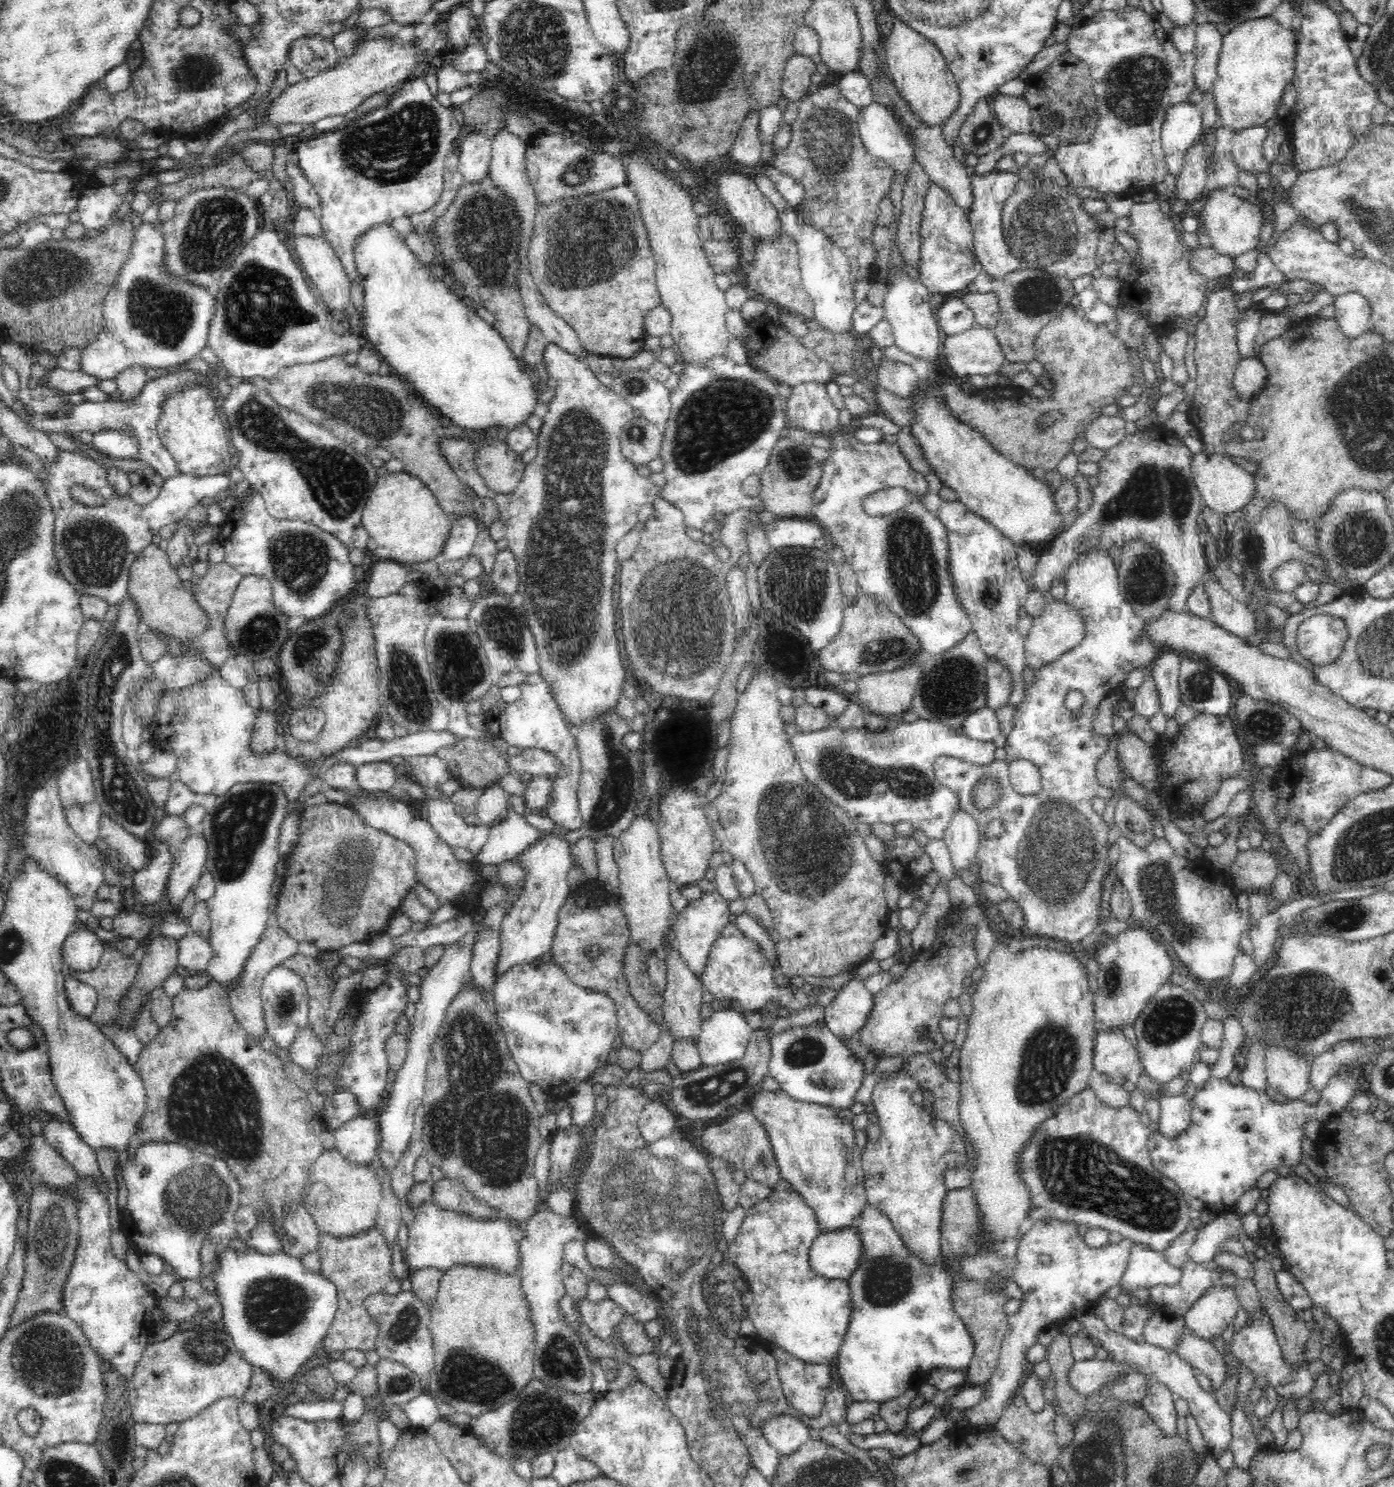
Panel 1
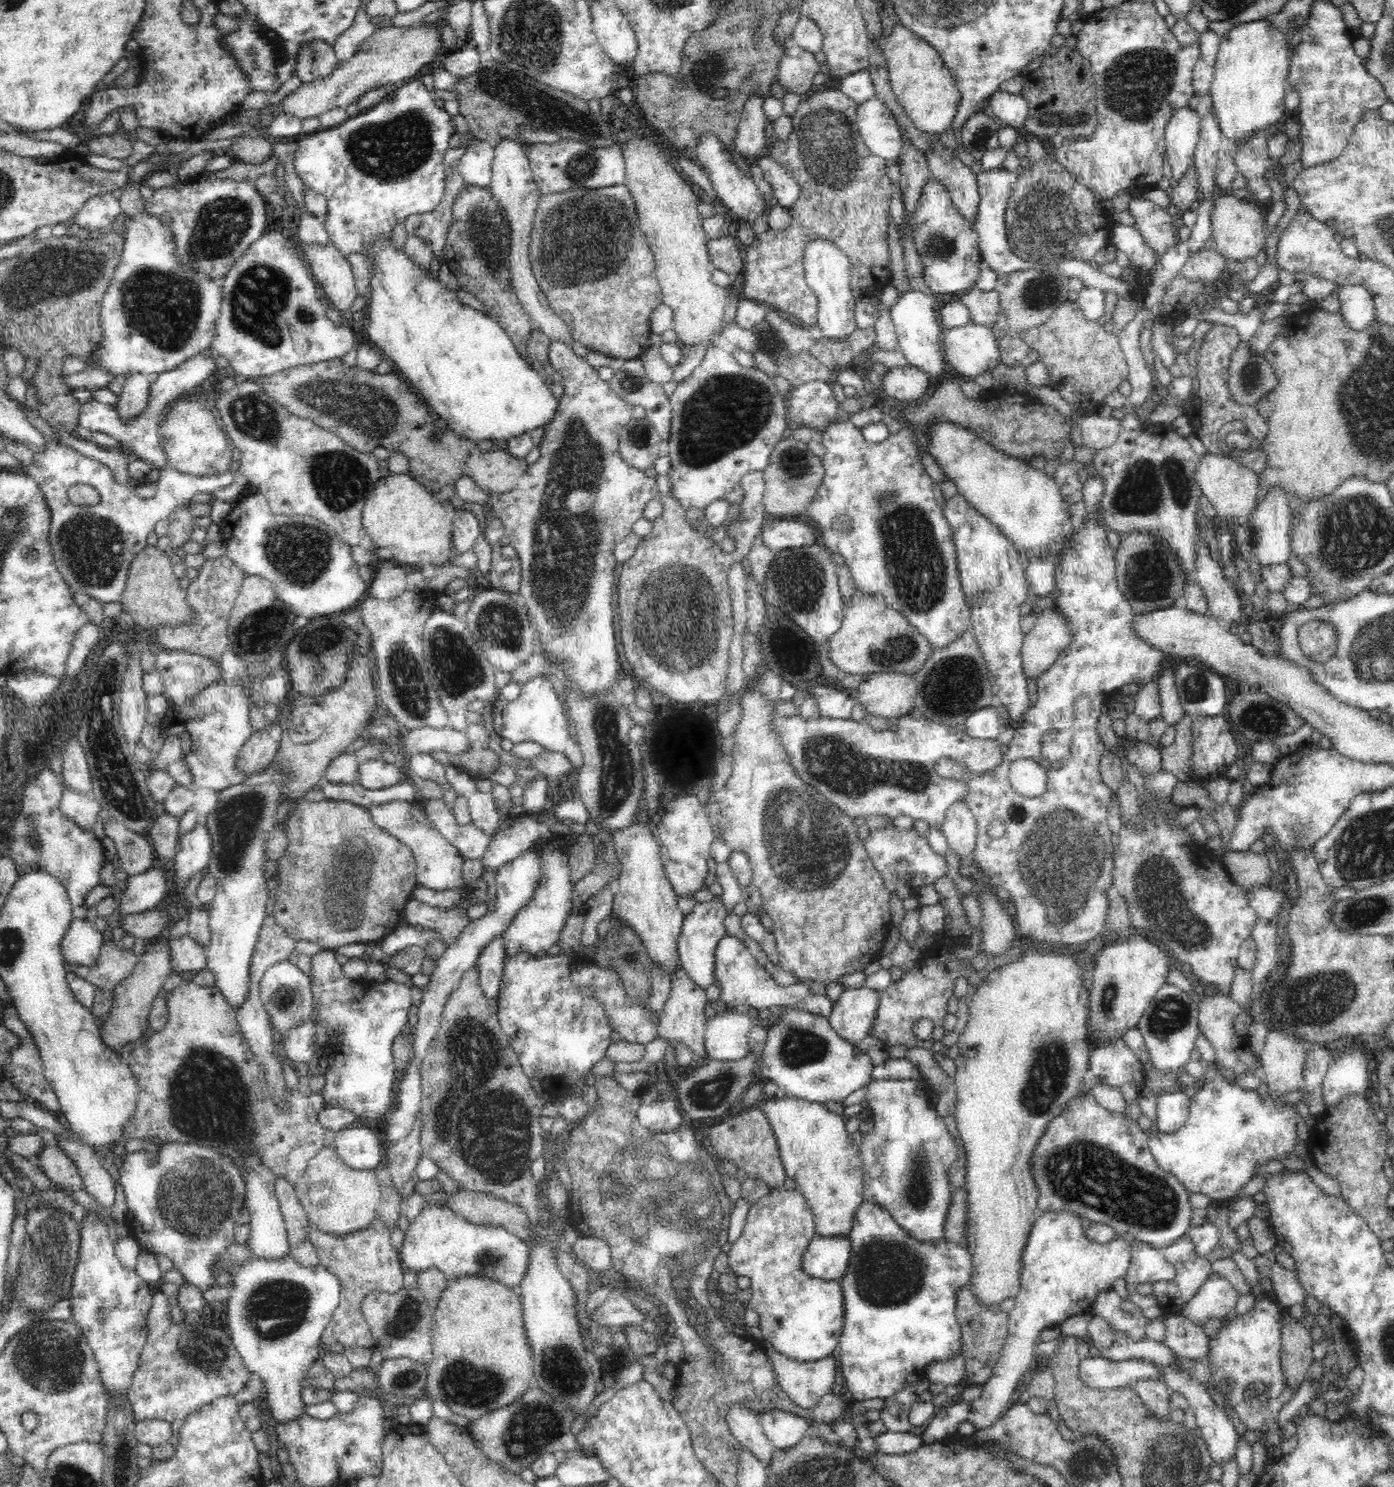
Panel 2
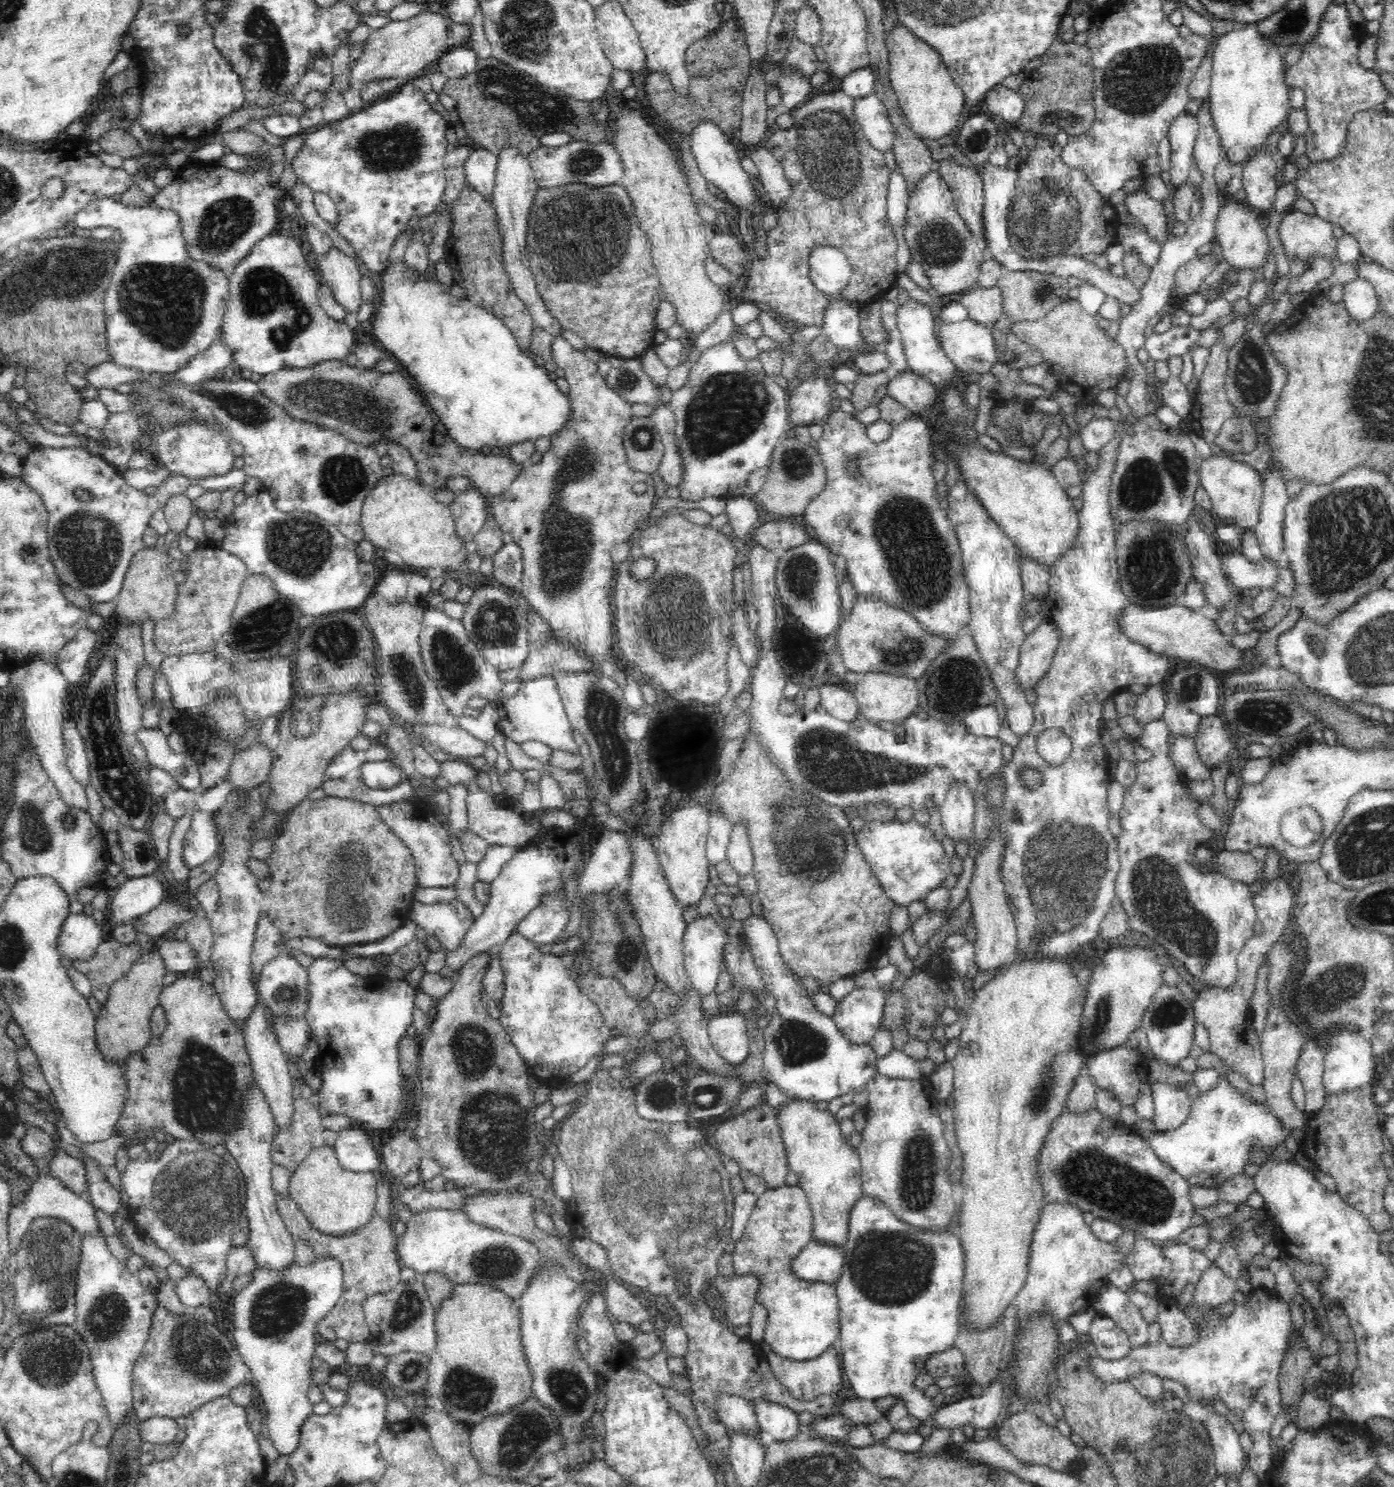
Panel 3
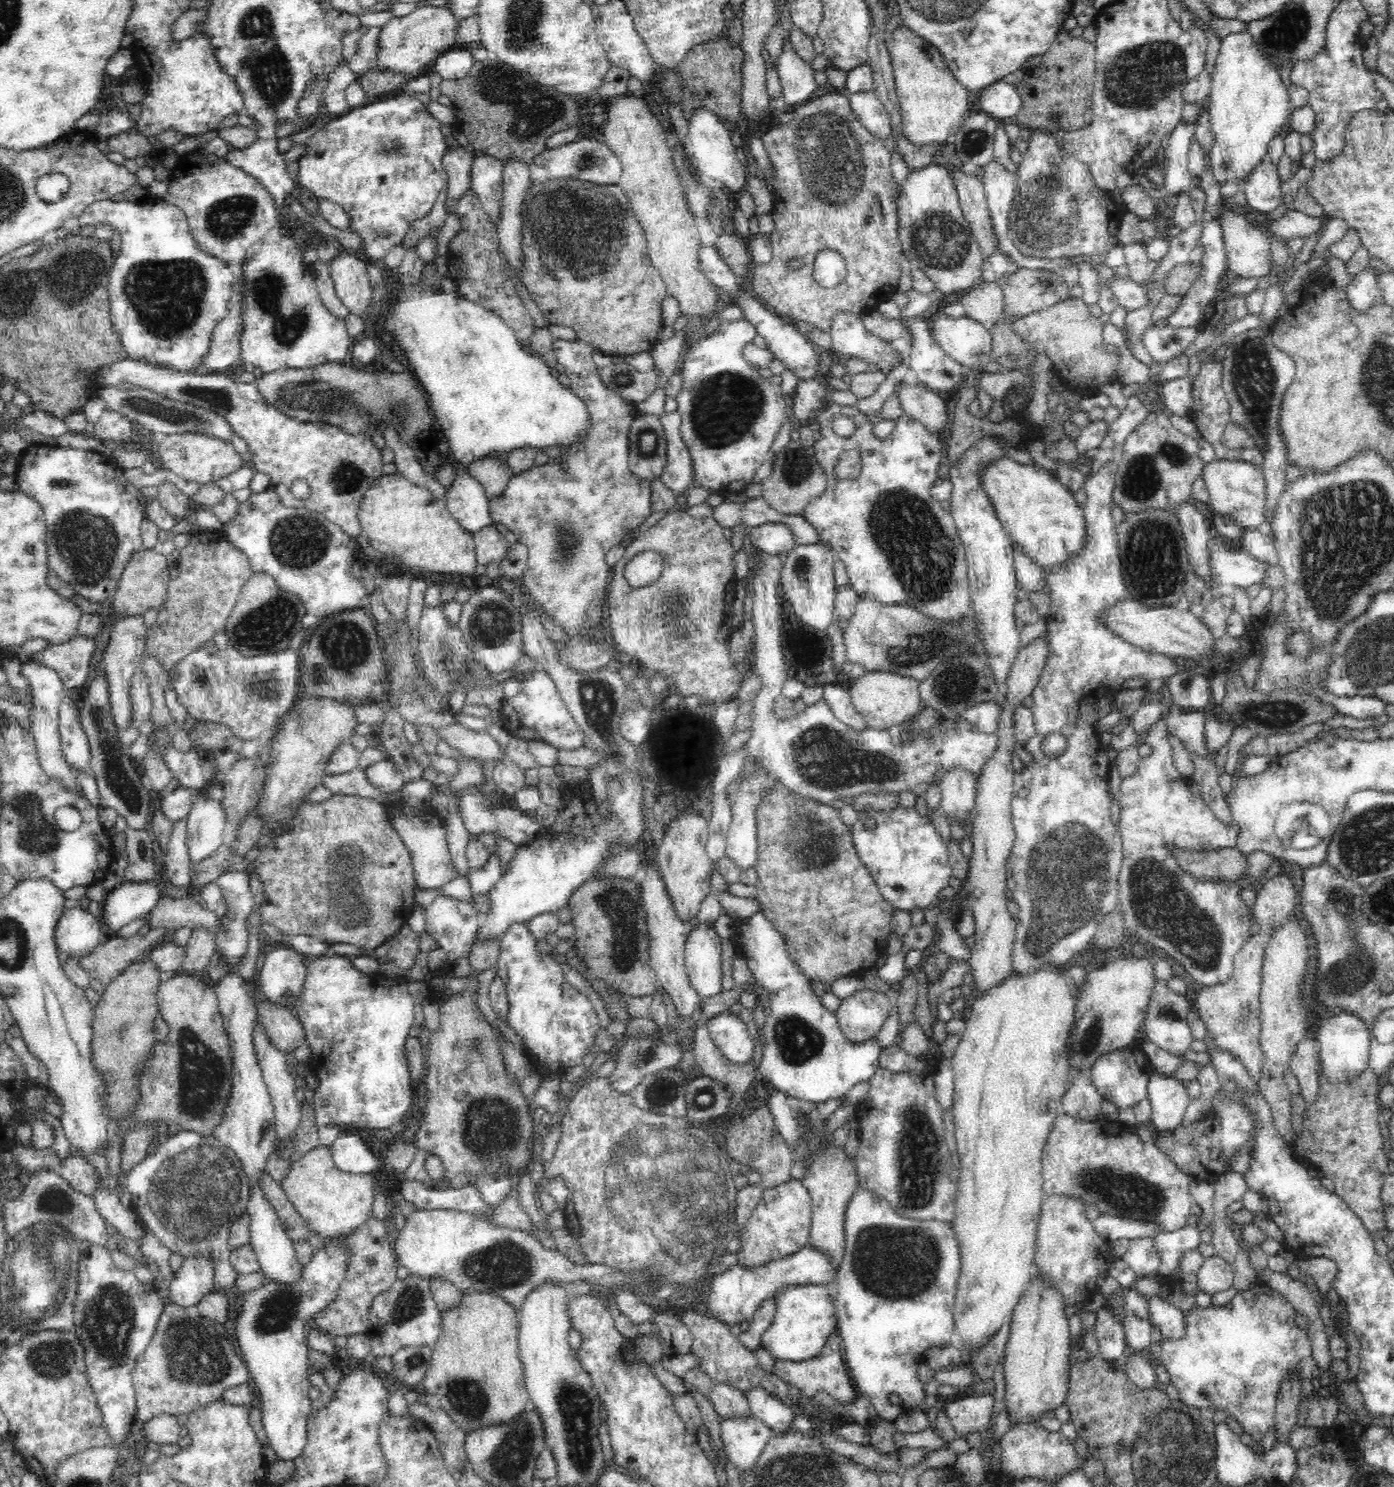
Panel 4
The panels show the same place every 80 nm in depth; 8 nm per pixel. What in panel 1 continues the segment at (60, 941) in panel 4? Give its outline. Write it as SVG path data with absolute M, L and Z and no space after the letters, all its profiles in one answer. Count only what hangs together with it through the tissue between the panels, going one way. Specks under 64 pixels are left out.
M78 923L63 944L63 963L66 969L88 972L98 968L106 944L99 940L95 932Z

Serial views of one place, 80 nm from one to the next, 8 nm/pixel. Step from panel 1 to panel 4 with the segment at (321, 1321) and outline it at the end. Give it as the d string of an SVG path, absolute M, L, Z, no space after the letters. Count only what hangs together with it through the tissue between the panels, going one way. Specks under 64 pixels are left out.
M326 1244L314 1250L314 1256L303 1265L301 1277L293 1283L278 1283L267 1278L266 1284L248 1291L242 1311L236 1319L236 1338L254 1384L262 1398L262 1422L269 1444L280 1460L295 1460L307 1441L307 1422L312 1406L309 1398L309 1343L307 1326L336 1297L344 1280L349 1248Z

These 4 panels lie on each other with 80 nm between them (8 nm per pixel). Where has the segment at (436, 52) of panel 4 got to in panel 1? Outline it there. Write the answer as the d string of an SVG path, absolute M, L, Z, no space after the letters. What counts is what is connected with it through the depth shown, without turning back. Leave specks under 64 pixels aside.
M376 38L361 42L349 57L340 58L329 71L320 73L312 78L303 78L299 82L287 86L281 94L272 100L270 107L262 111L255 107L256 124L251 128L262 124L262 120L270 122L270 126L278 129L282 124L313 125L316 121L328 116L345 116L362 104L362 100L372 94L384 90L394 90L398 82L408 81L411 71L422 58L422 52L412 44L402 44Z

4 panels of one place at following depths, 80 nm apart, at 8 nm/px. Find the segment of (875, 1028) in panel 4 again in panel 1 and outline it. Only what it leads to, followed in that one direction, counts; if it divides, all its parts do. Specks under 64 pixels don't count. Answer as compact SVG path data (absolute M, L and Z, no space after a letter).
M870 961L859 966L855 977L839 991L834 1002L825 1008L827 1027L839 1038L846 1040L860 1034L870 1011L874 995L865 988L865 980L880 971L879 962Z

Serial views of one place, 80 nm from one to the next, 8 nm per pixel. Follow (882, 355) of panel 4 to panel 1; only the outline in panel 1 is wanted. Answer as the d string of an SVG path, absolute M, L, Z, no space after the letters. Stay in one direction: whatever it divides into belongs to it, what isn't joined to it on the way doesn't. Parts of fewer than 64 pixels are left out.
M794 208L780 210L782 232L796 237L803 287L813 300L816 322L828 333L848 333L852 330L852 315L856 297L853 280L850 278L851 264L845 252L832 242L824 232L816 227L801 224L798 212Z

